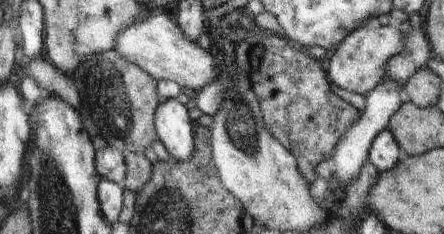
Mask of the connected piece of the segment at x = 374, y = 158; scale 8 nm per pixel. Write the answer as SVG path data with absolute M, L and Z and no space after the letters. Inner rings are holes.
M386 128L372 142L367 161L375 170L383 172L391 170L399 161L405 160L408 156L398 147L392 132Z

